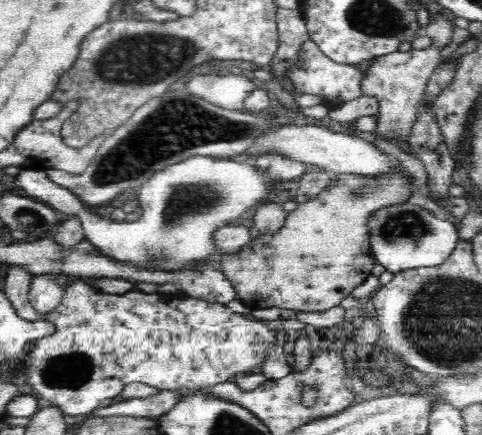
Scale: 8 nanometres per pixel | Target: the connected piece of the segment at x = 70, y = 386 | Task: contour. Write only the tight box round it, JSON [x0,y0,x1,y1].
[27,280,276,416]

